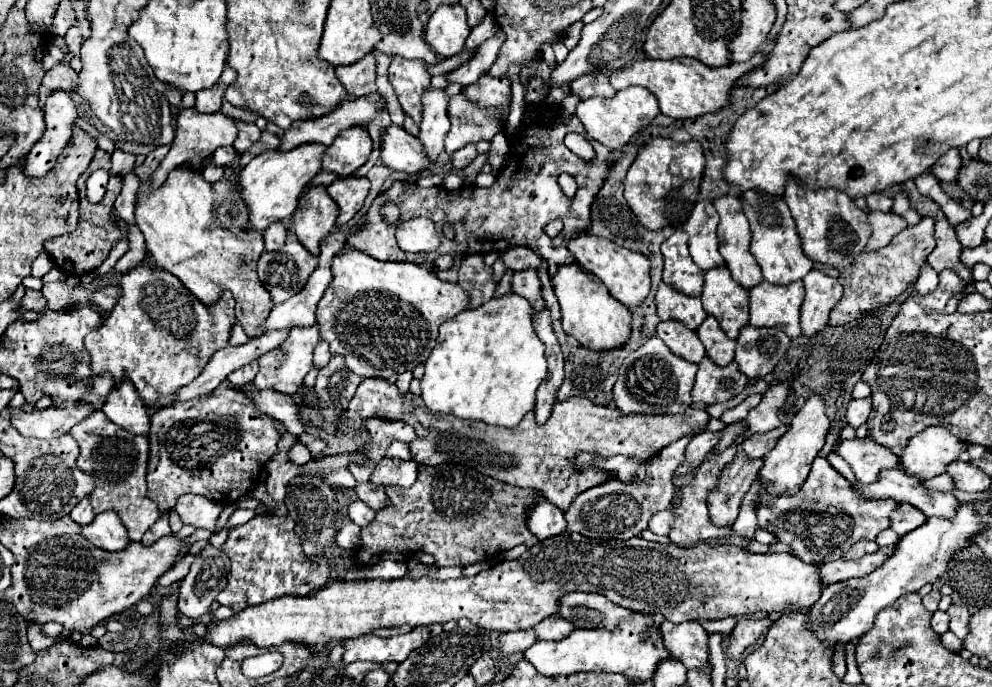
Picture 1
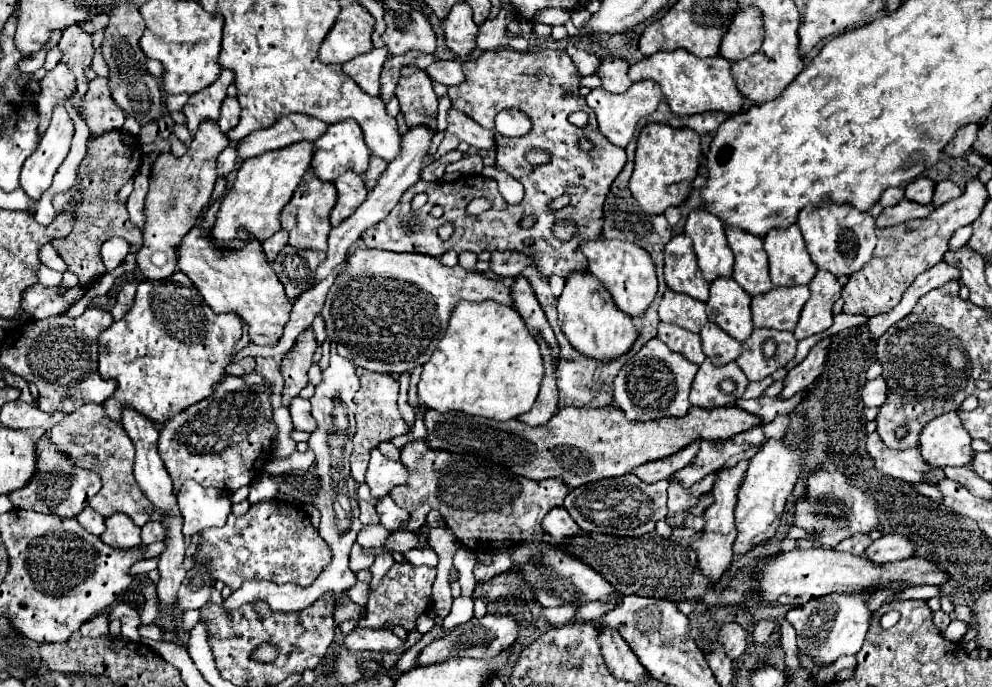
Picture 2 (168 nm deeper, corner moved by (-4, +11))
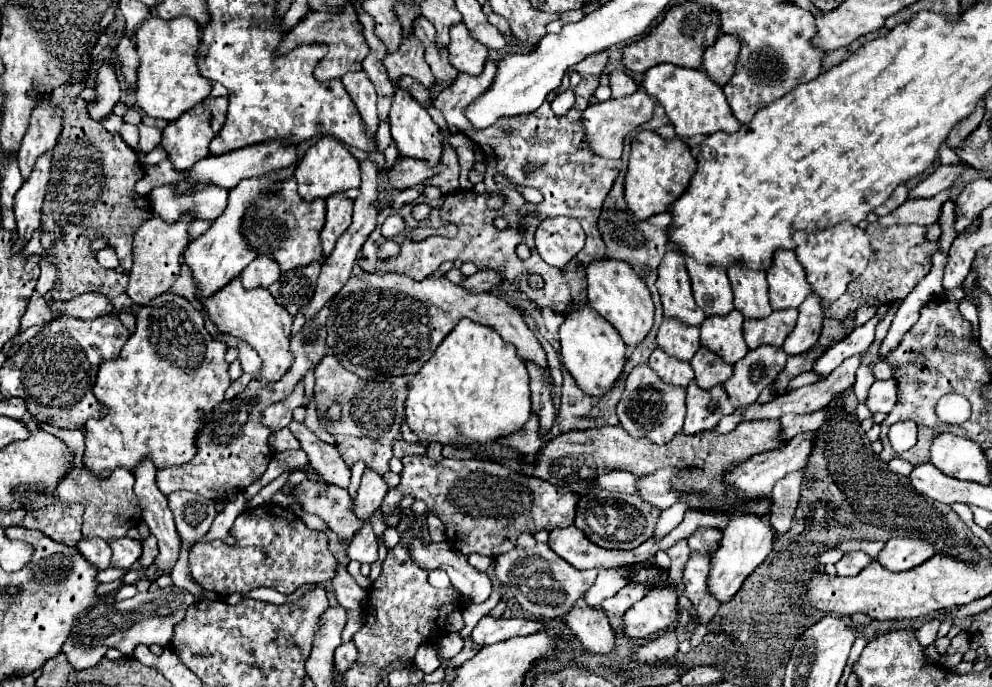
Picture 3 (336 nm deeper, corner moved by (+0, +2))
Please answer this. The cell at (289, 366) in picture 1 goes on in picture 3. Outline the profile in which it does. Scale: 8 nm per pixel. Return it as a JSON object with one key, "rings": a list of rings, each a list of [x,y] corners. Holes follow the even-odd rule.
{"rings":[[[298,382],[296,390],[292,390],[292,394],[290,394],[286,400],[268,406],[268,408],[262,412],[262,422],[264,422],[272,432],[276,432],[276,430],[280,430],[280,428],[284,428],[284,426],[290,424],[290,420],[292,420],[292,410],[298,408],[298,406],[302,406],[302,404],[304,404],[304,388],[302,388],[302,382]]]}

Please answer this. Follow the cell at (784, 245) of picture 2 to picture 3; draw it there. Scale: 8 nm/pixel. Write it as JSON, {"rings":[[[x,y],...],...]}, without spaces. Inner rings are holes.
{"rings":[[[780,248],[772,258],[772,266],[768,270],[768,286],[770,286],[770,304],[774,310],[798,308],[804,298],[812,292],[806,280],[806,272],[796,260],[794,250]]]}

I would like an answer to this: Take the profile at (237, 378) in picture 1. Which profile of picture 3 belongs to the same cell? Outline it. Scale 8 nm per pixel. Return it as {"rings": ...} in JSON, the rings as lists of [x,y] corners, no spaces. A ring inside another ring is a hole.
{"rings":[[[242,374],[238,380],[234,380],[232,384],[230,384],[230,388],[226,390],[226,400],[232,400],[234,396],[238,396],[246,386],[248,386],[248,382],[252,380],[252,376],[250,374]]]}

